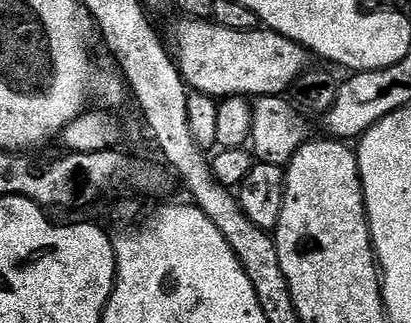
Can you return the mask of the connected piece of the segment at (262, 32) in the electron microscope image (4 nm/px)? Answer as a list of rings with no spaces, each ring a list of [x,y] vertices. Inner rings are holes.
[[[182,20],[184,22],[180,23],[178,27],[174,30],[174,46],[172,42],[172,50],[176,55],[176,61],[178,64],[178,70],[182,74],[182,79],[185,80],[187,87],[191,91],[207,94],[216,99],[232,98],[235,96],[282,96],[289,91],[290,87],[293,86],[295,80],[305,74],[307,70],[311,69],[312,66],[312,55],[309,50],[305,50],[300,44],[296,44],[292,40],[288,40],[283,34],[278,34],[275,30],[267,30],[265,28],[259,28],[257,30],[249,30],[248,32],[232,32],[232,28],[224,28],[223,26],[218,26],[214,21],[197,21],[197,20]]]

